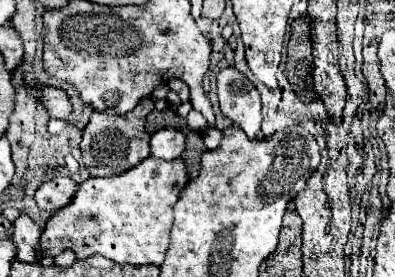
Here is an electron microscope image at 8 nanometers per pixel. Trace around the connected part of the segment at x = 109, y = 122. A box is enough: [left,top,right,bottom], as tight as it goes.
[80,99,154,177]

